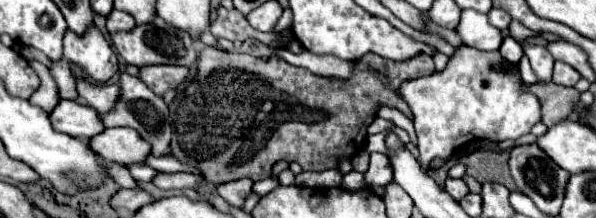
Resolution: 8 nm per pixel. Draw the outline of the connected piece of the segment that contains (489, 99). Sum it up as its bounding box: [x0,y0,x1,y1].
[397,47,541,167]

